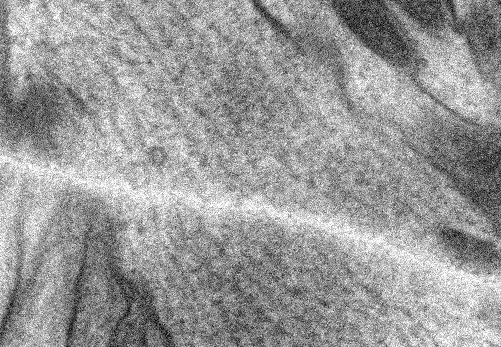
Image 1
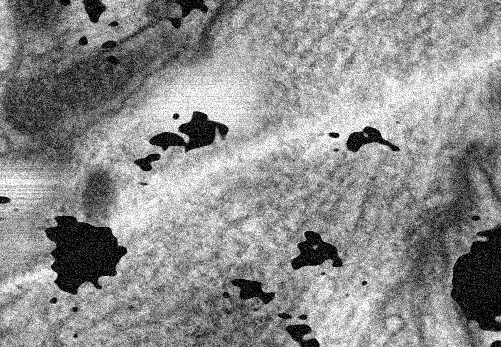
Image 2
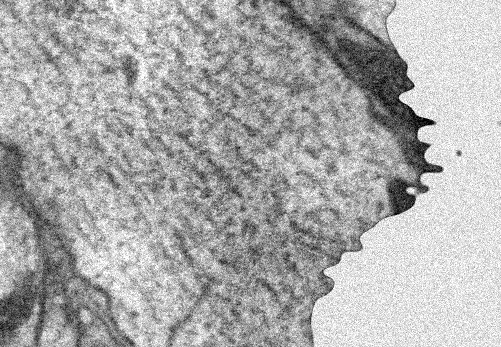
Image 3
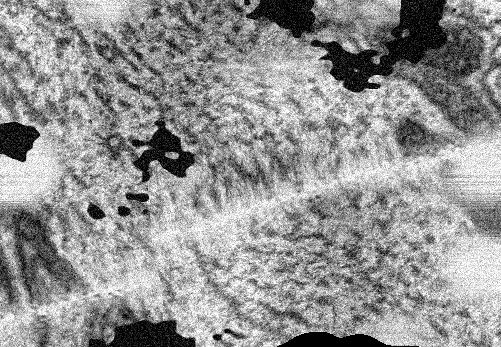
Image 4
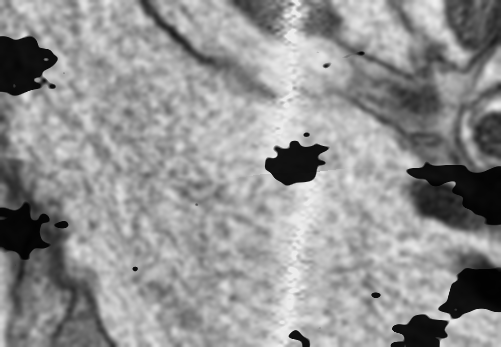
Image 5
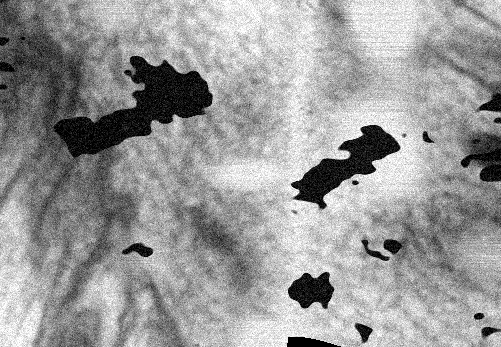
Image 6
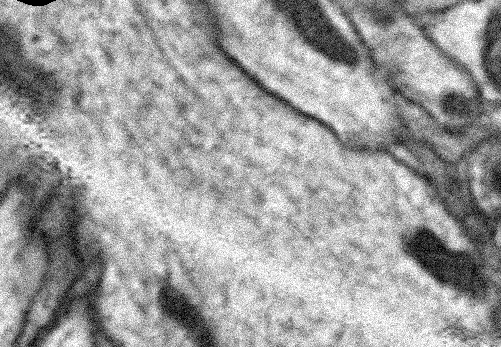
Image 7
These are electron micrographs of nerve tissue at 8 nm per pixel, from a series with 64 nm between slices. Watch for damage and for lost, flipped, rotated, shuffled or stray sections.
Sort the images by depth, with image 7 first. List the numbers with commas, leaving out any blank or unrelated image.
7, 6, 5, 1, 4, 2, 3

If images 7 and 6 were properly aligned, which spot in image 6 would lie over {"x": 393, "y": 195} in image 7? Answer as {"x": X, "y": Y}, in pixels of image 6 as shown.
{"x": 458, "y": 104}

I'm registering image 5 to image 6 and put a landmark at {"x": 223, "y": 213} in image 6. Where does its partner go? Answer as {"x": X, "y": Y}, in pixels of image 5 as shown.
{"x": 181, "y": 290}

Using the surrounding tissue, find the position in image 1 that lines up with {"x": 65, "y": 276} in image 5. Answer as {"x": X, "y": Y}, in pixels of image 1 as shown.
{"x": 125, "y": 269}

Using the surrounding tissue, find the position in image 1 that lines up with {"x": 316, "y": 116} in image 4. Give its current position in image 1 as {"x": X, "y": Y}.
{"x": 360, "y": 203}

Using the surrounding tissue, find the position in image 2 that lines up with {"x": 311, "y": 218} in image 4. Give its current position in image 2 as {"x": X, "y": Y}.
{"x": 194, "y": 240}

